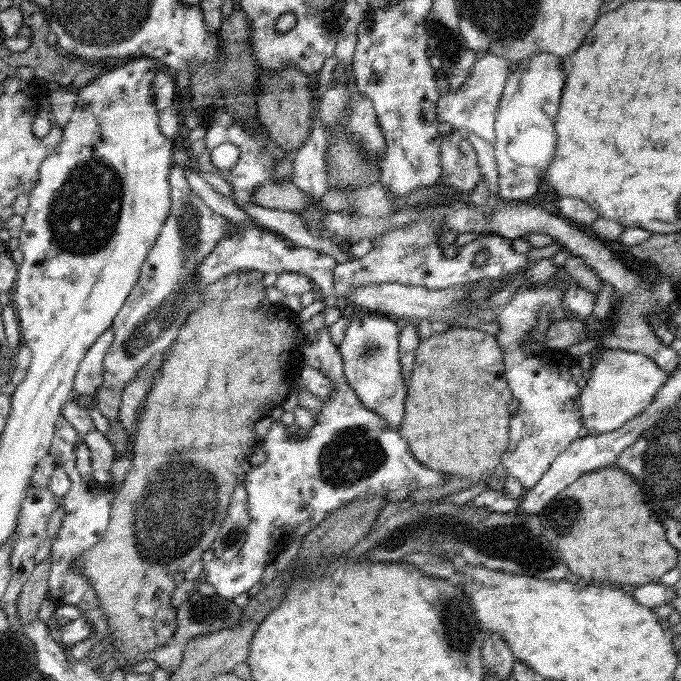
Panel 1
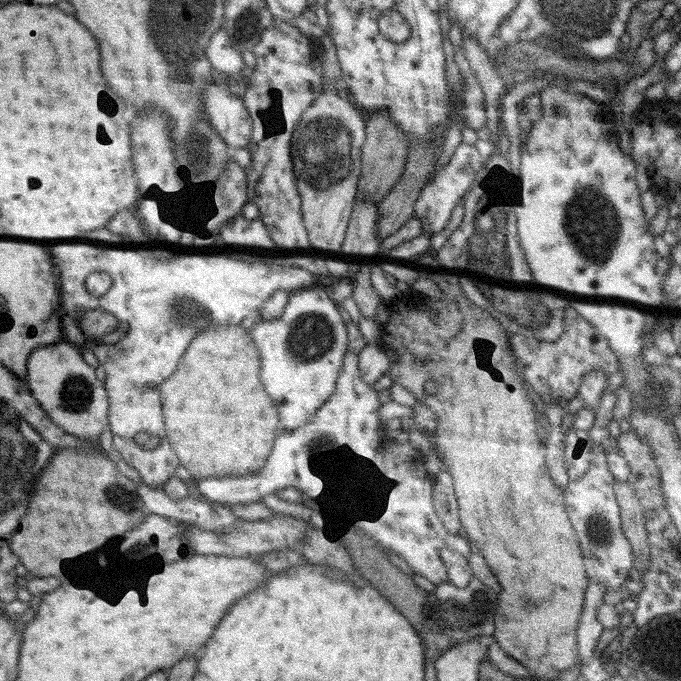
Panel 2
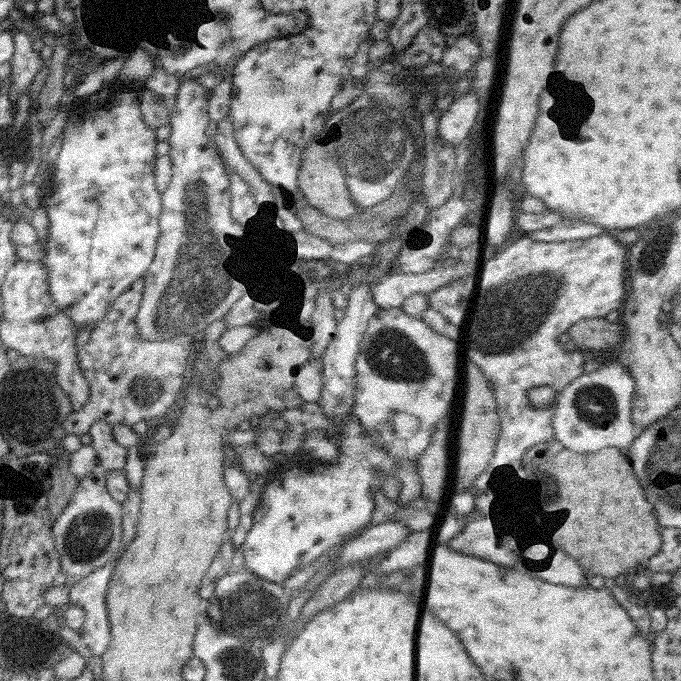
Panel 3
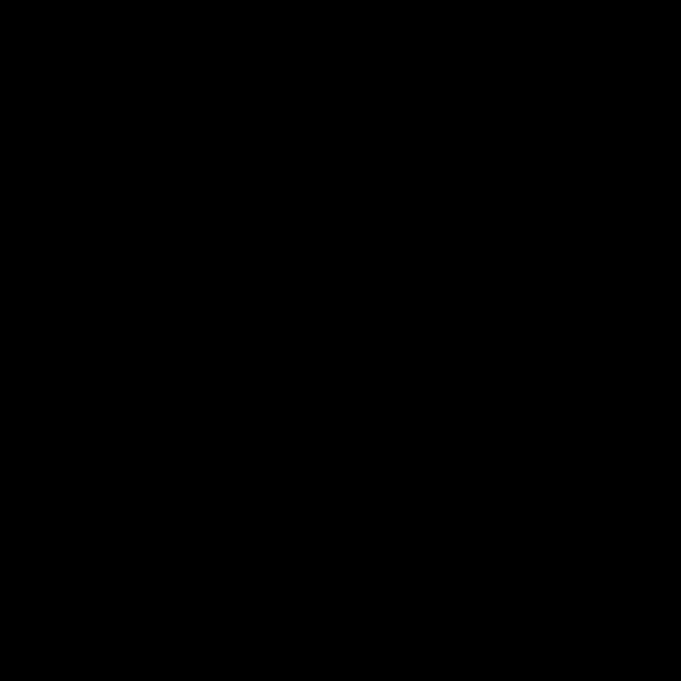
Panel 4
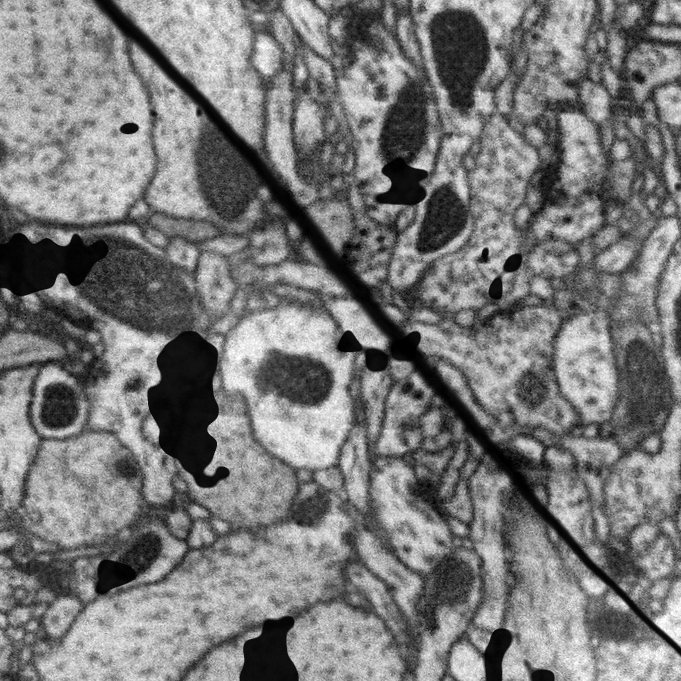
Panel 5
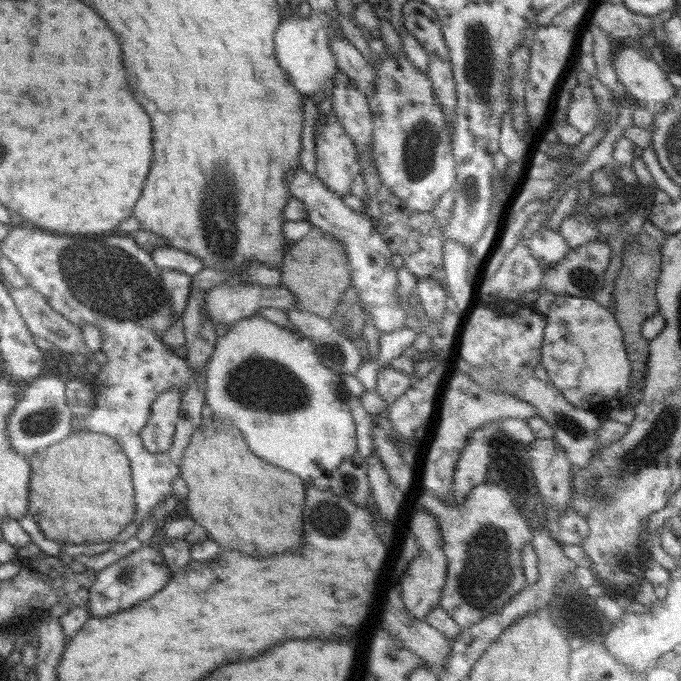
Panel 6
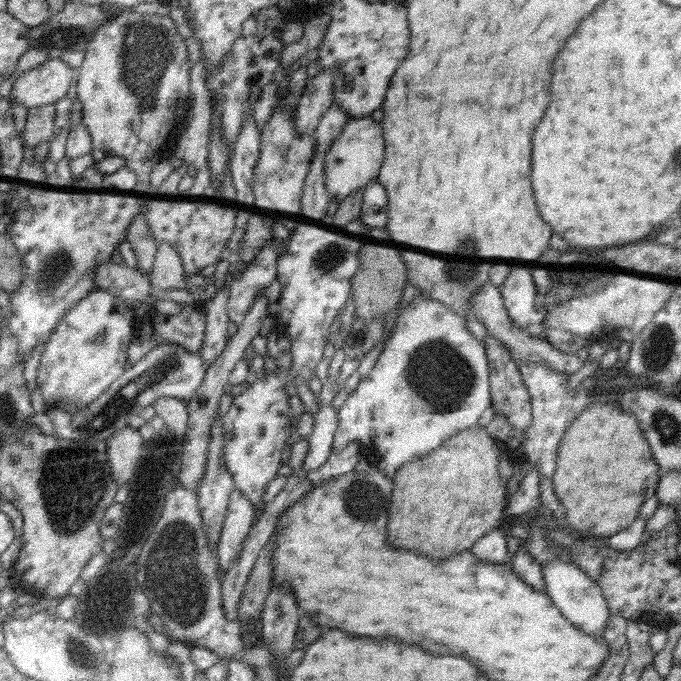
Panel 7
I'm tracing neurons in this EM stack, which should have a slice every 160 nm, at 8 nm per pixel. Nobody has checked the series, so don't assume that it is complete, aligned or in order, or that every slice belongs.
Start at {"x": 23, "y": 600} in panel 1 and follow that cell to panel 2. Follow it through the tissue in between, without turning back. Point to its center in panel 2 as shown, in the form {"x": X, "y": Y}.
{"x": 633, "y": 518}

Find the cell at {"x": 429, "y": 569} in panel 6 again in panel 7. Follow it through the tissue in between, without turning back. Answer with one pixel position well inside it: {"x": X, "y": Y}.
{"x": 240, "y": 516}

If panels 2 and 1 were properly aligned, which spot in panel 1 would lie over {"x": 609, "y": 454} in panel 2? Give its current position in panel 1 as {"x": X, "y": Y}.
{"x": 72, "y": 465}

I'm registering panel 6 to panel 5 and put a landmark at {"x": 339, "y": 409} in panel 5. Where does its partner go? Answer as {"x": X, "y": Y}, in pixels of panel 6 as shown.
{"x": 340, "y": 423}

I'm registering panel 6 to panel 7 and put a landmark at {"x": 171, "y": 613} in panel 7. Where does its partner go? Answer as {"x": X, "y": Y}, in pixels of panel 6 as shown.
{"x": 495, "y": 610}

